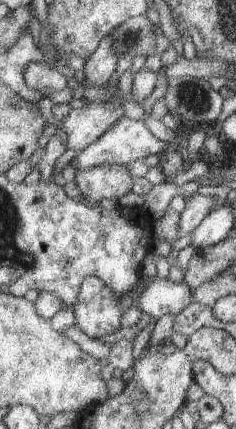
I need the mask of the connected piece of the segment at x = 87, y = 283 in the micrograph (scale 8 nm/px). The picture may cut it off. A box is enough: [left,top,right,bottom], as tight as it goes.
[72,275,122,339]

